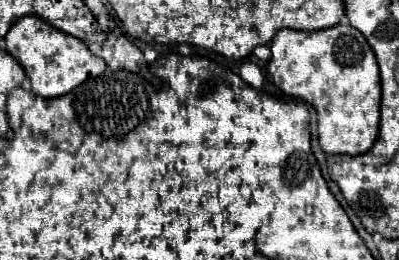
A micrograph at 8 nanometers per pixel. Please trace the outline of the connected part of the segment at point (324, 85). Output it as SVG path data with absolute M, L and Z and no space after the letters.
M331 26L315 32L281 30L271 40L267 74L273 84L305 100L317 112L319 144L325 154L365 154L379 132L381 78L371 46L353 26Z

